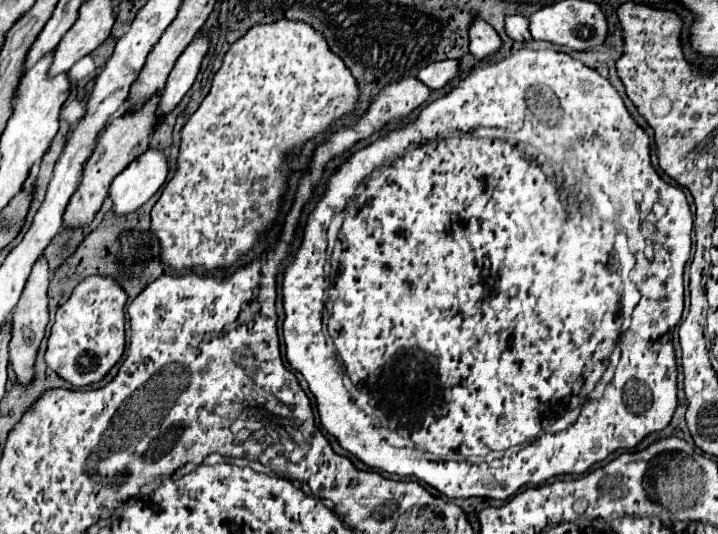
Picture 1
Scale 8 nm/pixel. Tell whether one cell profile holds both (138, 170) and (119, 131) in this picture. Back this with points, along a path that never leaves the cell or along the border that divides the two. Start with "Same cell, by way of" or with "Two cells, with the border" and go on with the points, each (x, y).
Two cells, with the border (108, 198), (108, 192), (113, 179), (150, 148)

